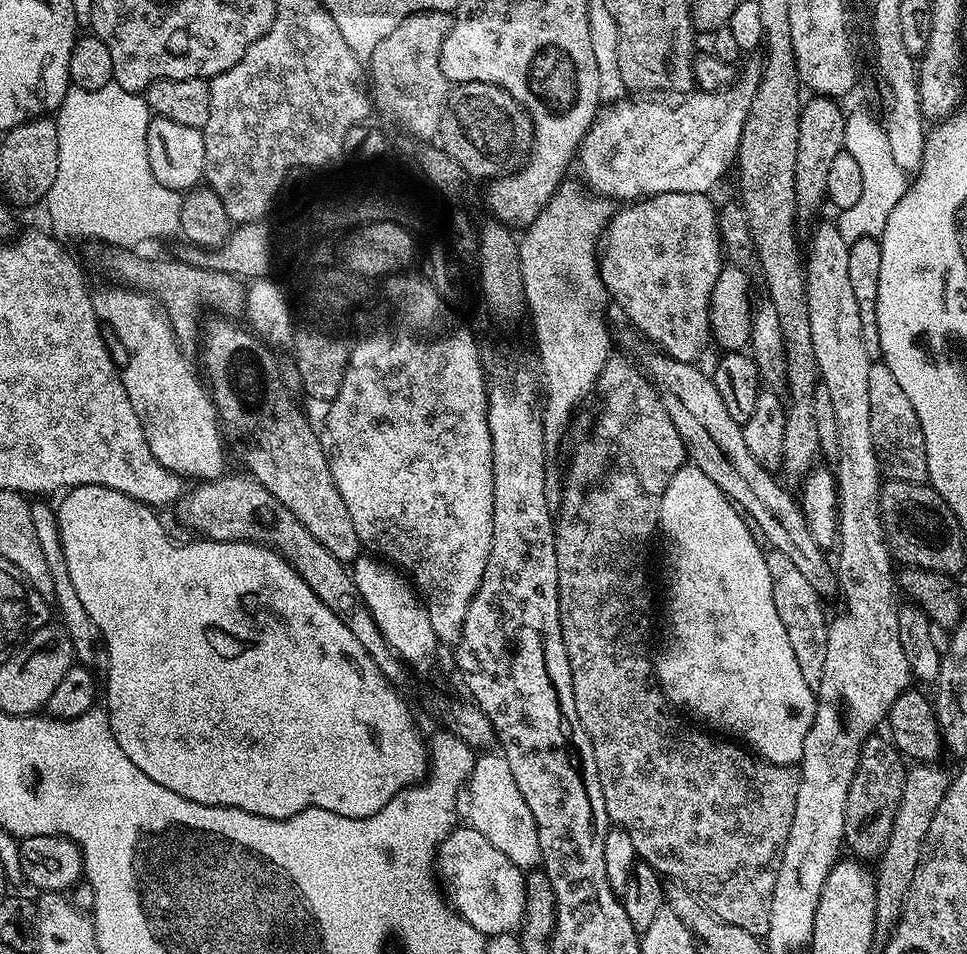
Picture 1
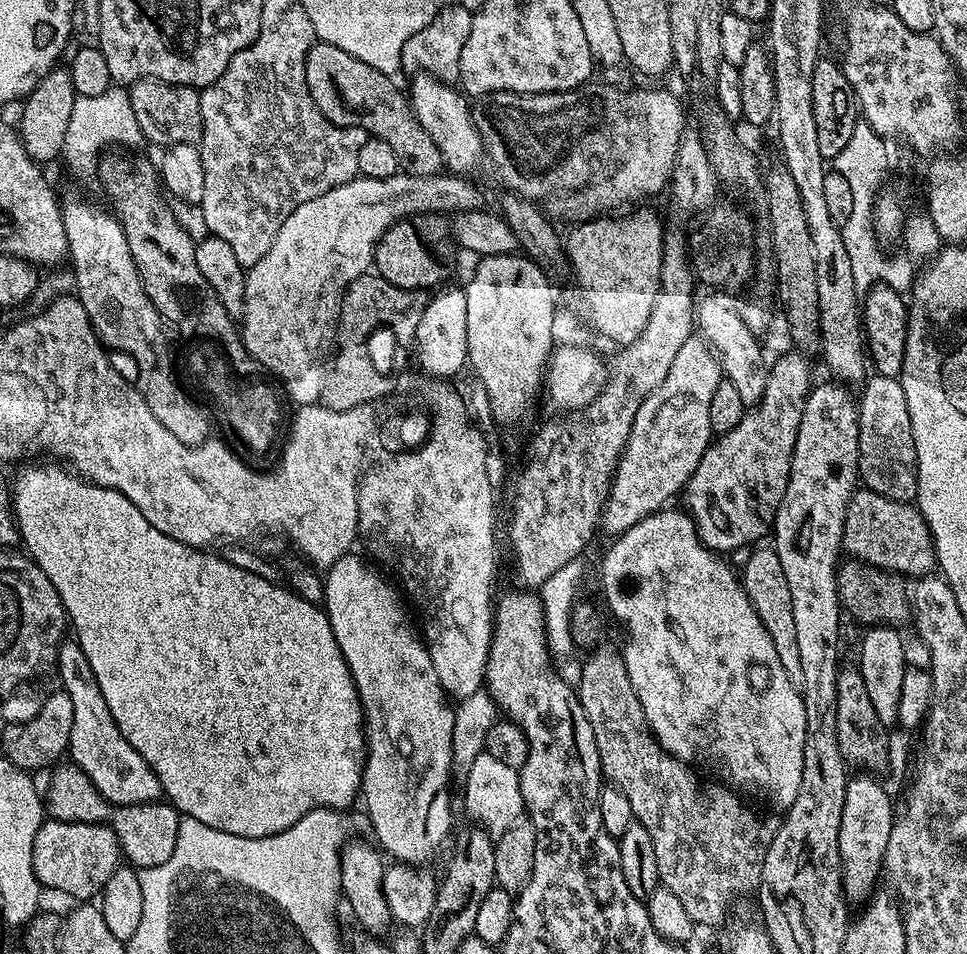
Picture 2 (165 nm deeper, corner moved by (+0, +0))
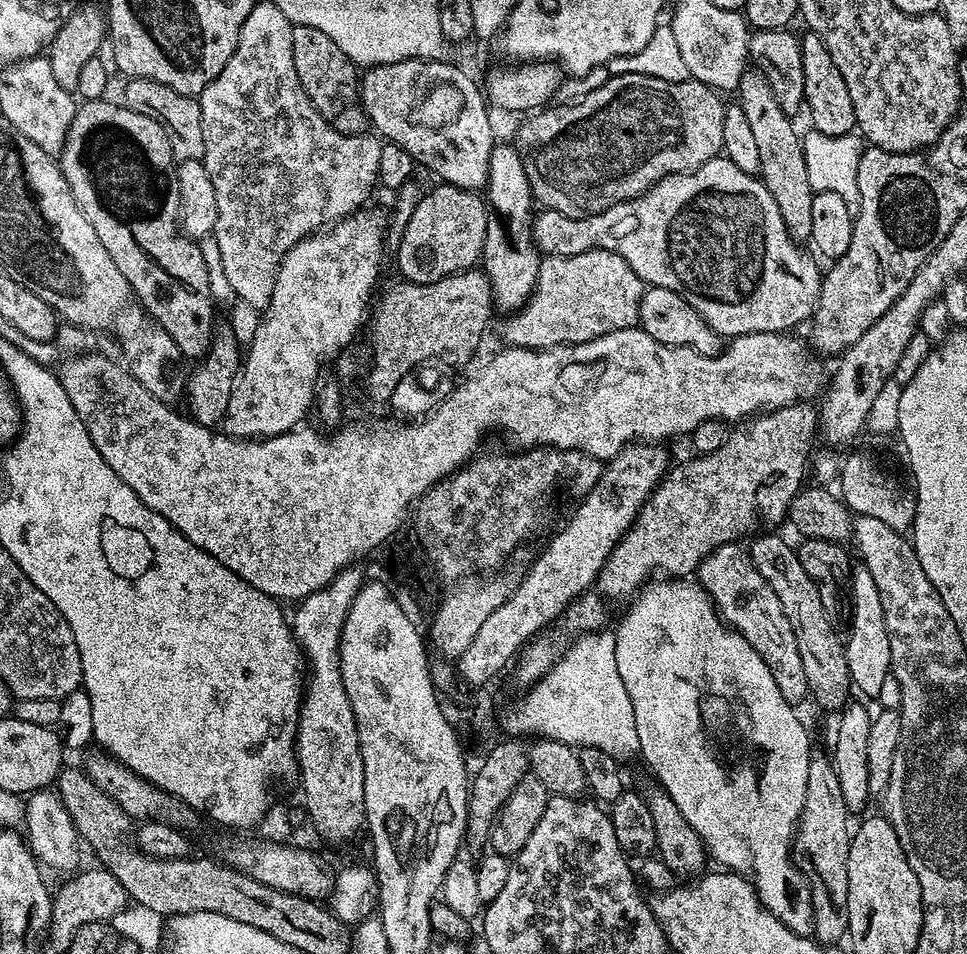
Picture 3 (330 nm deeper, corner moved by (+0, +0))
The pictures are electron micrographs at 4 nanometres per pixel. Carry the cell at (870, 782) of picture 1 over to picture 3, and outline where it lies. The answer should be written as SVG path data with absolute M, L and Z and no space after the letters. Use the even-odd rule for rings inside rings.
M760 534L751 541L750 555L758 574L766 578L770 590L778 594L778 602L782 602L782 614L786 614L786 622L794 630L794 642L798 642L798 654L802 658L802 667L806 673L806 682L811 699L816 699L820 708L839 714L844 711L853 695L850 666L846 662L845 641L836 633L832 625L833 617L822 606L822 594L818 594L818 586L810 574L806 574L795 547L788 545L776 534Z

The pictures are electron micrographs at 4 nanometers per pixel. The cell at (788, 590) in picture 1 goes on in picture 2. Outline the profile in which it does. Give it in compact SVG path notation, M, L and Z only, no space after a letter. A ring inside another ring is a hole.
M757 547L757 552L747 553L748 561L742 571L742 583L746 594L752 600L756 608L758 618L766 626L770 638L774 642L774 650L778 650L778 658L782 658L782 666L786 674L796 685L802 682L802 661L798 658L798 637L794 630L794 610L790 602L790 586L786 586L786 574L782 574L782 562L778 562L778 554L775 547Z

